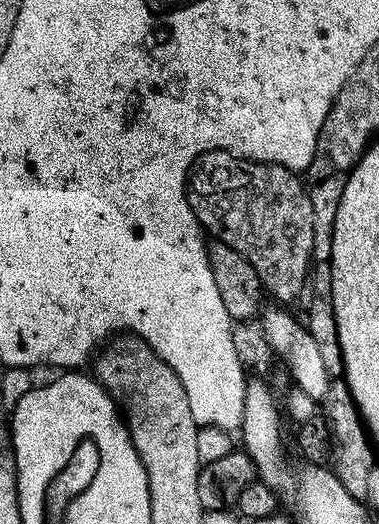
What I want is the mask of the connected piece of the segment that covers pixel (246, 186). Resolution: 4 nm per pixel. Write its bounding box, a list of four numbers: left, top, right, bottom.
[187,151,315,303]

